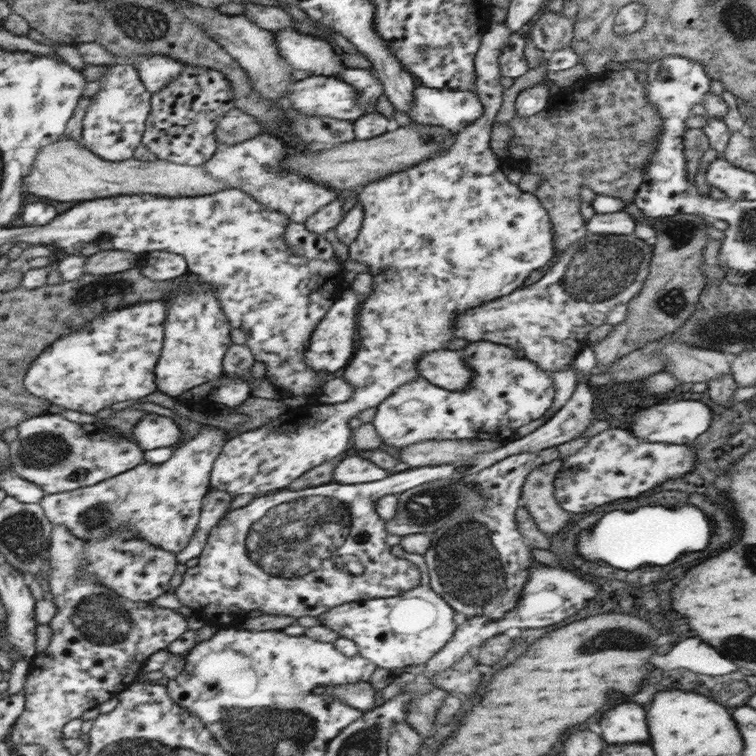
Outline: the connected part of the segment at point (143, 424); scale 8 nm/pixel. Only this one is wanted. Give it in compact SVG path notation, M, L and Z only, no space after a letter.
M150 414L137 424L134 439L142 450L164 448L176 445L184 431L171 418Z

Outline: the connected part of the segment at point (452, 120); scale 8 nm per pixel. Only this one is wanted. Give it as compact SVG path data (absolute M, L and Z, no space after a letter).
M419 84L414 88L414 104L408 116L413 122L426 126L442 126L452 138L462 133L470 124L476 122L485 112L477 93L468 90L435 89Z

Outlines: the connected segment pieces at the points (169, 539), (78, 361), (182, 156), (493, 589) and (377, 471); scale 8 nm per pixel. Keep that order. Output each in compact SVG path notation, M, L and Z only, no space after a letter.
M204 425L192 440L173 451L172 457L161 464L144 462L122 476L114 476L105 482L79 490L49 494L42 500L42 506L54 524L68 526L78 538L102 540L112 532L126 532L128 538L142 538L168 552L180 552L190 542L200 522L204 495L212 488L212 471L218 455L225 448L224 432L221 428Z
M162 300L132 304L114 312L106 312L104 316L89 321L84 330L59 339L53 348L35 360L26 384L36 396L50 400L64 409L95 416L102 410L110 409L114 402L138 401L139 397L158 390L156 367L164 348L165 321L166 303Z
M185 64L182 74L152 95L150 106L142 144L160 160L202 165L216 154L220 146L216 140L218 123L236 108L237 101L230 80L220 69Z
M524 451L503 458L488 468L484 467L478 478L466 483L476 483L476 487L480 488L482 495L486 497L486 508L476 513L464 514L456 518L452 524L446 524L433 532L432 542L423 554L428 565L430 587L436 594L442 596L455 612L462 612L467 619L474 616L488 616L492 620L502 620L517 608L526 582L530 579L530 568L537 561L532 557L531 547L517 526L516 512L519 507L518 500L522 495L522 486L530 474L540 466L543 466L540 451Z
M346 454L333 469L332 482L353 485L386 479L388 476L387 470L374 460Z

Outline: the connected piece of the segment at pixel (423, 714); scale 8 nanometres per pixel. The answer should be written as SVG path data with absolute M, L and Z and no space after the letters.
M439 687L433 688L429 693L412 698L406 712L406 722L418 734L424 738L432 738L438 728L436 728L436 712L442 706L446 698L446 692Z

